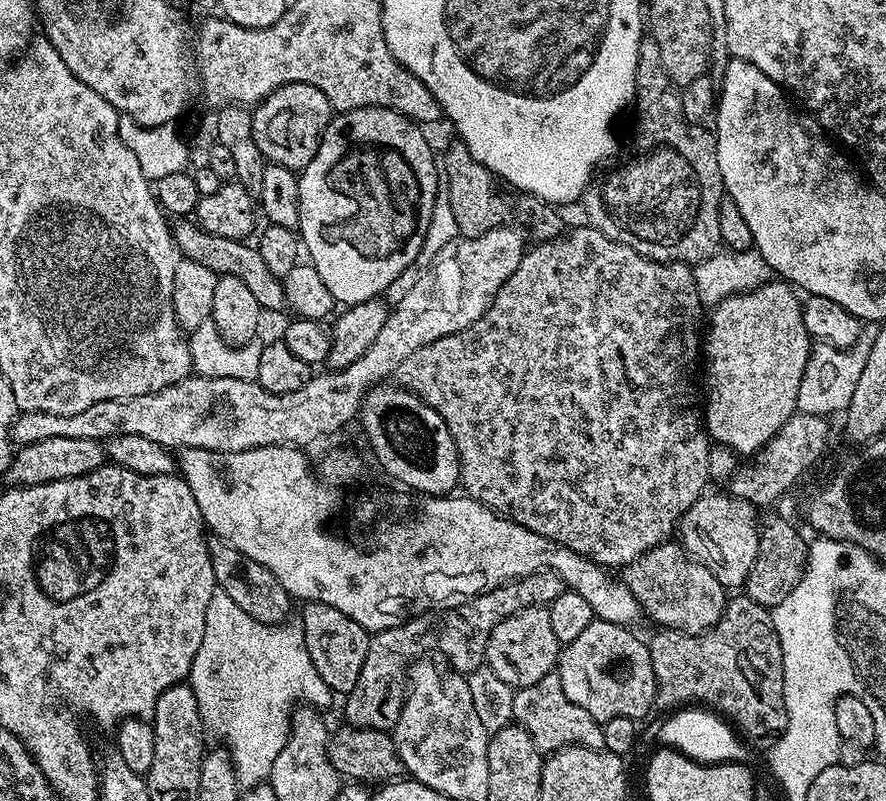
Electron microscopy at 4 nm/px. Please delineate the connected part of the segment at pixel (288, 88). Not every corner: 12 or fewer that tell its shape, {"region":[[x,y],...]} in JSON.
{"region":[[284,84],[255,105],[265,161],[308,167],[333,115],[326,94]]}

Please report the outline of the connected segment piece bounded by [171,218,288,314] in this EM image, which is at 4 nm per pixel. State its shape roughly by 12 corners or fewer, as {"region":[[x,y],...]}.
{"region":[[192,218],[171,225],[176,250],[217,277],[234,276],[265,313],[288,308],[259,247],[218,238]]}

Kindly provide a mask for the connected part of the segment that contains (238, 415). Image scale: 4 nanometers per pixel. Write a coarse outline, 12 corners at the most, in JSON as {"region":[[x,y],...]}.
{"region":[[519,227],[457,235],[370,350],[290,394],[185,380],[82,414],[20,412],[13,445],[138,434],[163,448],[305,446],[486,314]]}

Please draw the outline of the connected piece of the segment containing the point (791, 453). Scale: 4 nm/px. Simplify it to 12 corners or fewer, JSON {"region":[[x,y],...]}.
{"region":[[797,412],[728,482],[758,508],[828,448],[825,417]]}

